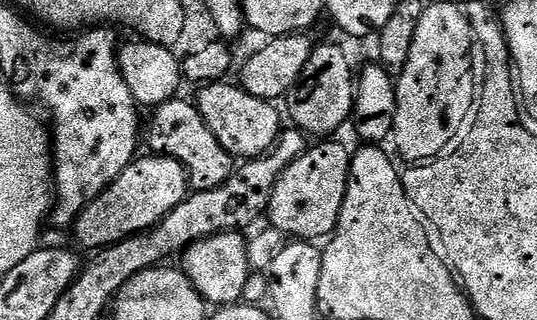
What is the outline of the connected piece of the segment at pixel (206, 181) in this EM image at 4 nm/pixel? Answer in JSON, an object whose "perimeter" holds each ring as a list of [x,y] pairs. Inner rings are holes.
{"perimeter":[[[176,96],[171,101],[154,107],[150,111],[151,123],[145,126],[145,142],[151,145],[149,148],[152,155],[167,155],[175,158],[187,170],[190,189],[212,190],[237,169],[236,159],[232,158],[221,144],[217,144],[217,136],[209,132],[209,124],[201,116],[198,105],[194,101],[182,102],[182,97]]]}

